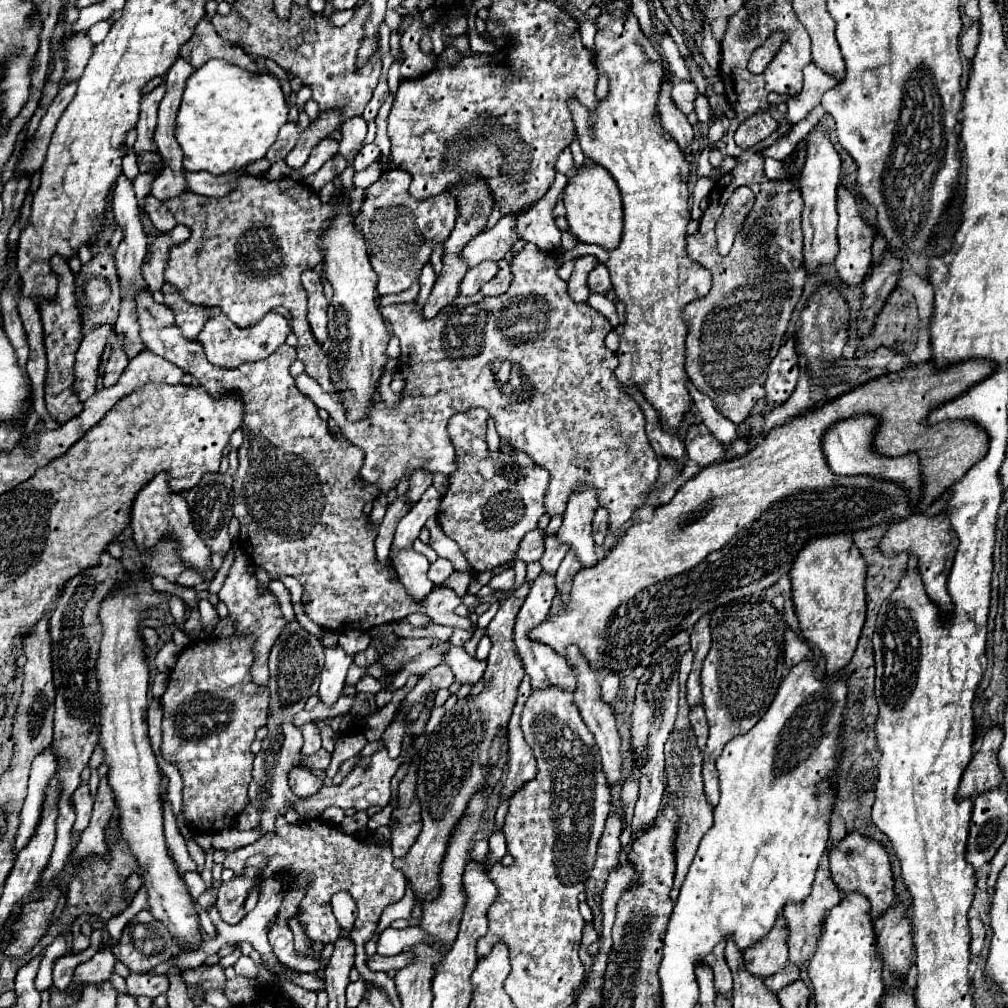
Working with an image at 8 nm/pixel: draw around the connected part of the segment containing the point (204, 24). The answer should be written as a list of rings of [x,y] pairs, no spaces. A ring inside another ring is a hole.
[[[204,17],[198,23],[192,39],[188,41],[188,45],[182,47],[180,57],[190,61],[190,65],[194,65],[194,67],[202,67],[208,59],[224,59],[224,61],[230,61],[230,63],[242,67],[242,69],[258,73],[254,59],[248,57],[240,47],[234,47],[228,41],[224,41],[216,33],[216,29],[212,27],[208,17]]]

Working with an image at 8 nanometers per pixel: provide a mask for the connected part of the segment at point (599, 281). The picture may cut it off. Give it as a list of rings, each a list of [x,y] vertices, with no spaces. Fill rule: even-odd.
[[[598,265],[598,267],[588,275],[588,287],[590,287],[592,293],[600,293],[600,295],[604,295],[606,291],[612,289],[610,275],[608,275],[606,265]]]

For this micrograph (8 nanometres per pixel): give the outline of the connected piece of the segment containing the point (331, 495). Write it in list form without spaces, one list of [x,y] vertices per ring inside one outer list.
[[[144,289],[138,297],[138,319],[140,319],[140,337],[146,343],[148,351],[158,353],[160,357],[178,365],[184,373],[192,375],[200,387],[204,387],[214,399],[220,399],[224,393],[236,391],[244,403],[244,441],[238,449],[238,471],[234,473],[234,517],[240,521],[238,543],[246,551],[250,563],[264,567],[272,579],[280,575],[292,575],[302,585],[304,591],[312,595],[312,601],[304,605],[306,615],[324,629],[342,631],[346,629],[372,629],[376,625],[402,621],[410,613],[426,613],[438,625],[448,627],[472,627],[468,617],[456,615],[456,607],[462,605],[462,599],[444,585],[434,585],[434,589],[422,599],[416,601],[406,593],[406,587],[398,581],[396,571],[390,563],[380,563],[376,559],[374,541],[376,529],[370,525],[368,517],[362,513],[360,505],[374,501],[378,489],[372,483],[360,481],[356,473],[360,471],[364,452],[344,437],[334,437],[328,429],[328,423],[318,417],[318,407],[304,397],[290,375],[290,365],[296,361],[296,349],[280,345],[270,357],[240,365],[238,369],[218,369],[210,365],[204,349],[198,341],[188,341],[176,329],[174,315],[166,305],[158,305],[152,295]]]

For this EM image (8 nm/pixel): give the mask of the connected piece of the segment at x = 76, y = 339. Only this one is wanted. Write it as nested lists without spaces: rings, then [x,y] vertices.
[[[54,257],[52,261],[54,273],[58,275],[58,295],[54,301],[40,301],[40,317],[44,325],[44,347],[46,347],[46,357],[48,357],[48,373],[46,373],[46,409],[50,411],[52,417],[56,417],[60,423],[70,421],[72,417],[80,415],[84,405],[74,399],[74,355],[76,349],[82,341],[82,315],[76,305],[74,297],[74,275],[62,257]]]

